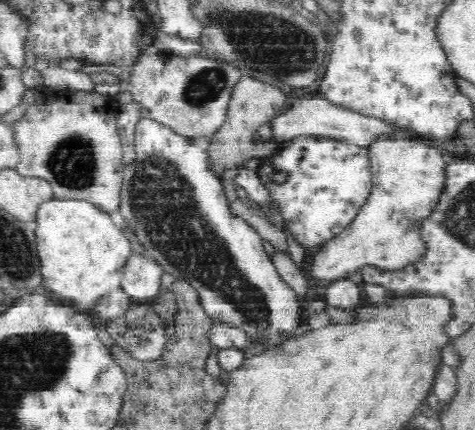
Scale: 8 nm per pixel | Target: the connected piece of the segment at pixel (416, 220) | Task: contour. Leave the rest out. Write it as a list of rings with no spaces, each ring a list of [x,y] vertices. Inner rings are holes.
[[[380,138],[369,146],[372,190],[370,197],[358,209],[352,223],[322,246],[310,264],[310,274],[319,279],[331,281],[348,279],[362,268],[376,267],[386,272],[400,270],[410,264],[420,262],[428,254],[428,241],[424,239],[423,225],[437,212],[438,204],[449,184],[448,161],[435,148],[423,142],[410,142],[403,138]]]

